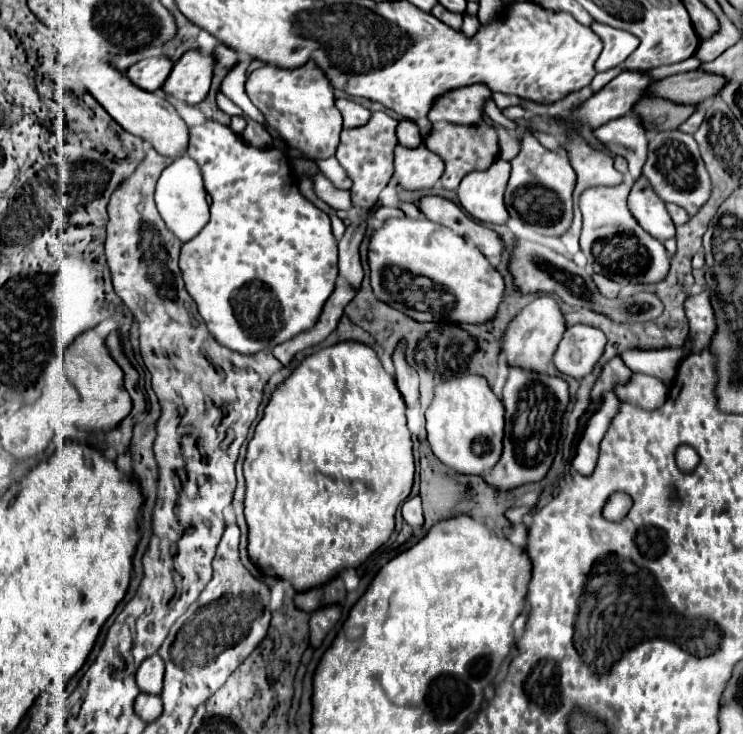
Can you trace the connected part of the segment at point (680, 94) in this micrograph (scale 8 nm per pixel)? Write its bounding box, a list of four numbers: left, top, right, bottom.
[646,71,726,105]

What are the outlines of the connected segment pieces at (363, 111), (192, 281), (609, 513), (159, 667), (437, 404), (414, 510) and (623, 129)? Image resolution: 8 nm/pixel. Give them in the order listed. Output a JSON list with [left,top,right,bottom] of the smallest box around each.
[[336,99,370,129],[180,121,338,353],[603,492,631,521],[136,655,164,695],[426,375,504,475],[402,495,422,527],[594,113,646,181]]

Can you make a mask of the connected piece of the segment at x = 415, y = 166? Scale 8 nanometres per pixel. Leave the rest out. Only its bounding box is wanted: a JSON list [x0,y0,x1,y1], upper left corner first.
[394,145,444,191]

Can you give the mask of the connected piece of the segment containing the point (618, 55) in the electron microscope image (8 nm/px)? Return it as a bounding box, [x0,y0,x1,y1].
[592,23,638,71]

